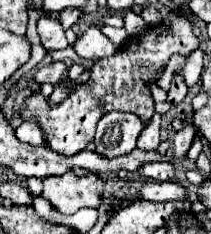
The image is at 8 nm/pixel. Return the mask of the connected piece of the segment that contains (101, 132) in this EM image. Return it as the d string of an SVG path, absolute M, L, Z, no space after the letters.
M109 112L99 121L95 133L95 151L101 157L121 157L135 149L137 137L145 123L131 113Z

